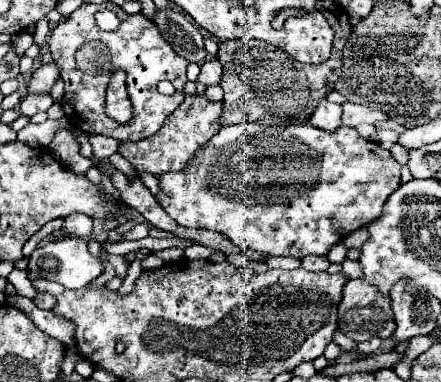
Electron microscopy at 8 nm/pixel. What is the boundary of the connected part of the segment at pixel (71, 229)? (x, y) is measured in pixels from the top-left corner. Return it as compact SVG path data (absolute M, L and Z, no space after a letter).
M72 213L64 221L64 233L76 237L88 237L92 233L92 219L84 213Z

